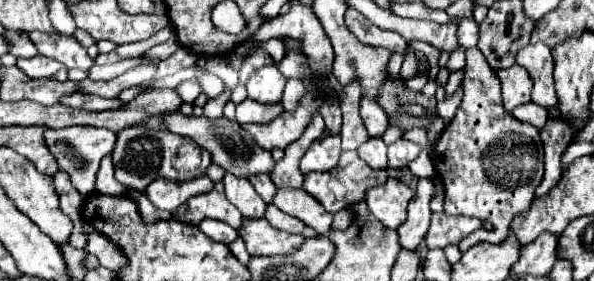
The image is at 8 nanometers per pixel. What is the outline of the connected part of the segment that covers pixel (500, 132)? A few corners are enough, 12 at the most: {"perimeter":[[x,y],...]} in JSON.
{"perimeter":[[481,50],[431,148],[445,214],[505,240],[543,178],[539,128],[503,108]]}

